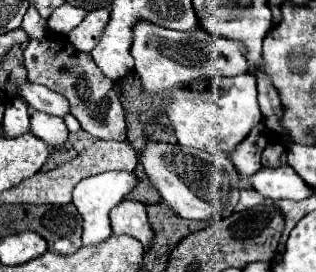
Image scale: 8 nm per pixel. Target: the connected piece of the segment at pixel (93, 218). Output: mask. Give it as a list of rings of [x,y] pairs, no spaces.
[[[102,172],[90,178],[84,178],[76,184],[74,188],[74,206],[80,212],[82,220],[84,220],[84,234],[82,234],[82,242],[84,246],[92,246],[98,244],[102,240],[106,240],[112,230],[110,230],[110,218],[106,216],[106,210],[110,210],[112,206],[116,206],[136,184],[136,176],[132,172]]]

